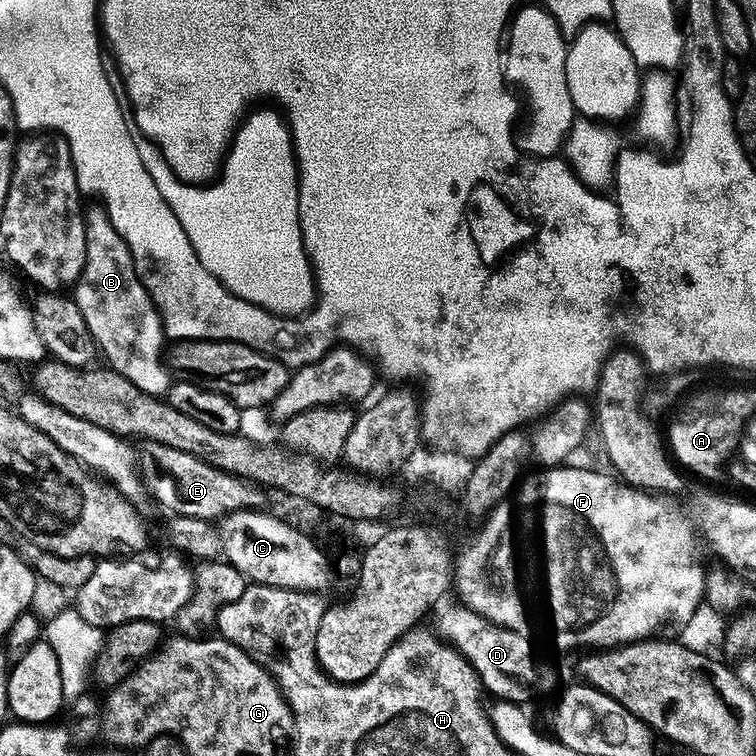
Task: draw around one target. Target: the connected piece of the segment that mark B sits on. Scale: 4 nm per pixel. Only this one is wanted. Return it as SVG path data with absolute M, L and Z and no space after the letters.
M103 206L95 207L89 207L84 214L86 260L74 285L75 302L88 331L96 340L99 355L108 359L105 360L107 367L134 382L138 390L163 397L170 387L170 372L162 355L166 344L164 326L134 270L132 255L122 234L114 230L108 211Z

